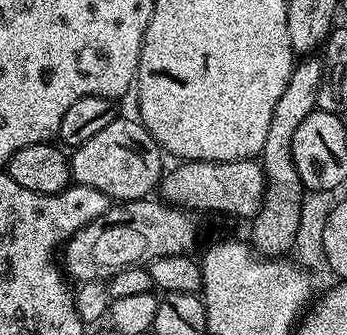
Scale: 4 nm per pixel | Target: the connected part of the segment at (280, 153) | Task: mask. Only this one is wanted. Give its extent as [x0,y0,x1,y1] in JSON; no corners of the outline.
[247,58,323,257]

